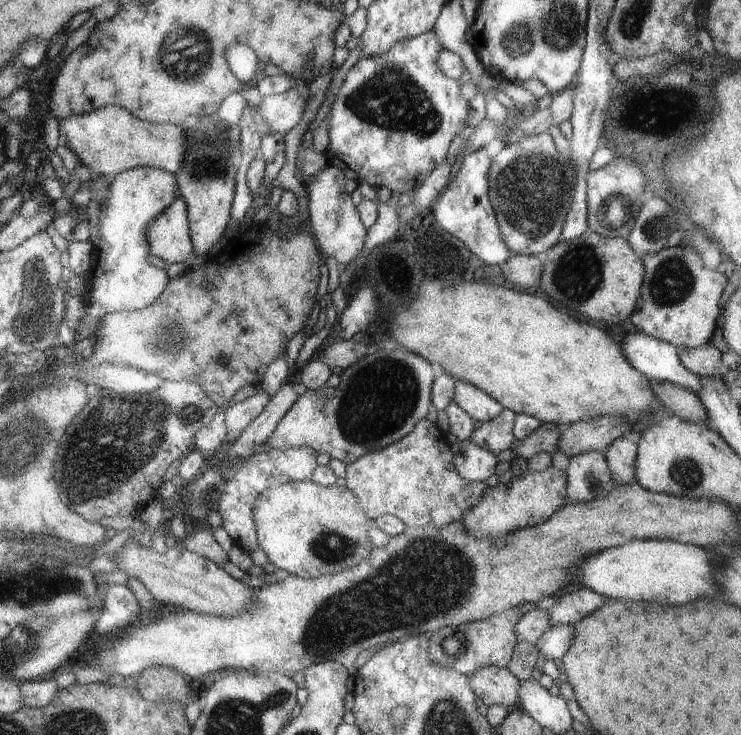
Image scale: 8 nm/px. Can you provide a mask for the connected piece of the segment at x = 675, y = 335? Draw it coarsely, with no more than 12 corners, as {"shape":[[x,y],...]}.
{"shape":[[689,246],[640,257],[629,320],[715,376],[725,276]]}

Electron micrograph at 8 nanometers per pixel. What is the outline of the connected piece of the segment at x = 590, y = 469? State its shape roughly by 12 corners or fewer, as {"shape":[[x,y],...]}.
{"shape":[[603,451],[569,459],[567,502],[603,498],[614,486]]}

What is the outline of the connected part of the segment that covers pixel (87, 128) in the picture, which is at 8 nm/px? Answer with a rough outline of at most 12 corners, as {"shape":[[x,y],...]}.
{"shape":[[117,105],[58,122],[93,175],[153,167],[172,175],[186,128]]}

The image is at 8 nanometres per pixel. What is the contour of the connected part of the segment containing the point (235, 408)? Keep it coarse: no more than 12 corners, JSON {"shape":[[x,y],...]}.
{"shape":[[259,389],[224,410],[225,436],[231,444],[269,402]]}

